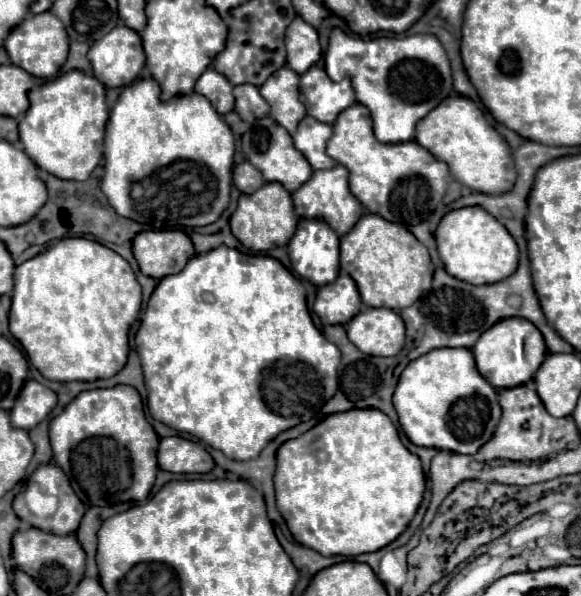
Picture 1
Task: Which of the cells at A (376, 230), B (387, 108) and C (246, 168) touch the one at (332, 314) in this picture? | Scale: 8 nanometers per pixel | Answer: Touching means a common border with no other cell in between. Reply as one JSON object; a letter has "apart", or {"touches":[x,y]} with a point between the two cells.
{"A":{"touches":[356,285]},"B":"apart","C":"apart"}

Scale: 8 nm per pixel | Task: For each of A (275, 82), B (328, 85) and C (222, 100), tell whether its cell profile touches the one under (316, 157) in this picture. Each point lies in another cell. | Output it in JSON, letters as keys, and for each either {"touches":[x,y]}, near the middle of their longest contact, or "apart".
{"A":{"touches":[298,124]},"B":{"touches":[318,119]},"C":"apart"}

